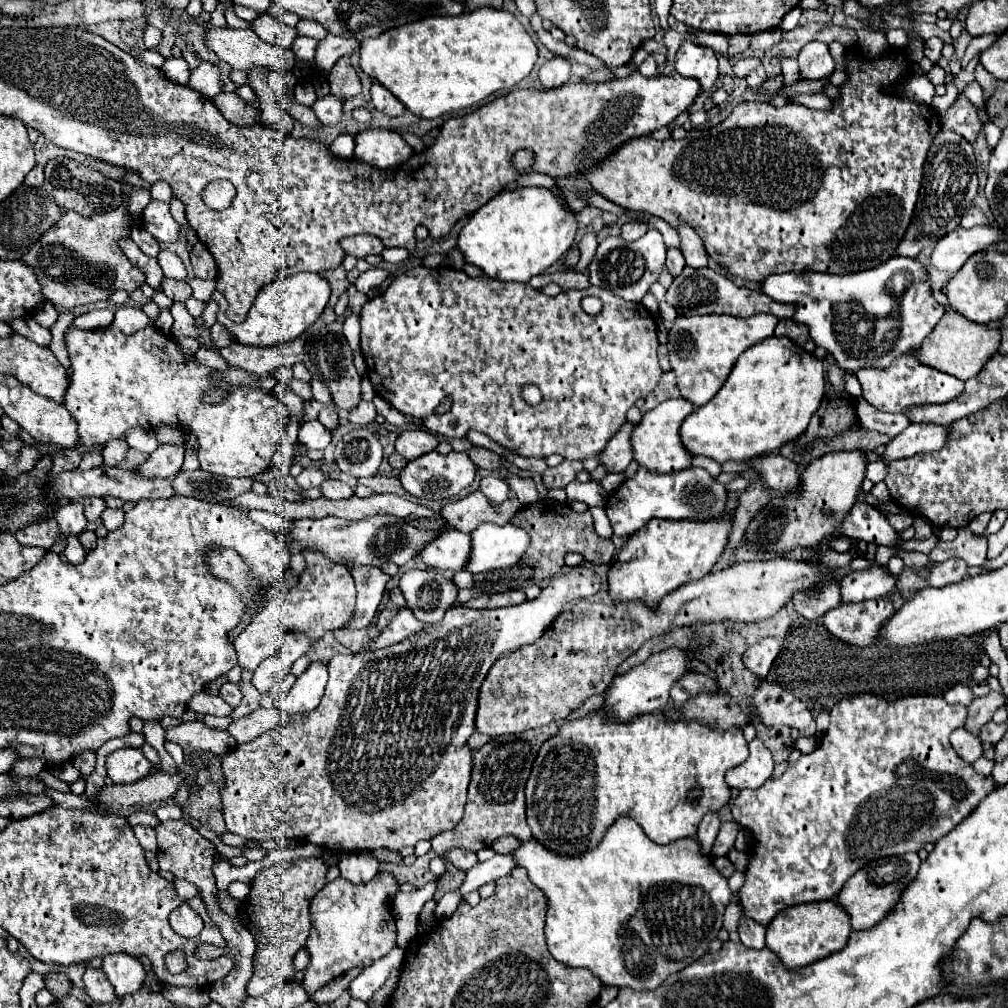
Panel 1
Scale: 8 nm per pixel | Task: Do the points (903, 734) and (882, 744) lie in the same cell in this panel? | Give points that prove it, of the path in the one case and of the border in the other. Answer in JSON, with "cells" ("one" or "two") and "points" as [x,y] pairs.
{"cells":"one","points":[[897,742]]}

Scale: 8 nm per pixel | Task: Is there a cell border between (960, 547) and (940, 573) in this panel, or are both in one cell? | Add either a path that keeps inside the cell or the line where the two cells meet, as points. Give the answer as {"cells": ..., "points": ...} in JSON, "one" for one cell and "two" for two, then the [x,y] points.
{"cells":"two","points":[[931,564],[941,563],[946,559],[958,558],[964,560],[968,564],[968,566]]}

